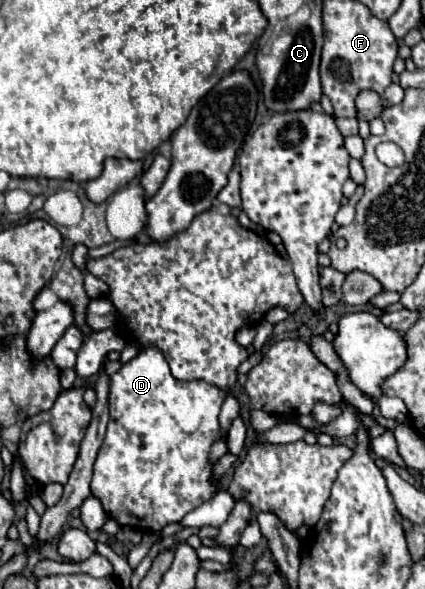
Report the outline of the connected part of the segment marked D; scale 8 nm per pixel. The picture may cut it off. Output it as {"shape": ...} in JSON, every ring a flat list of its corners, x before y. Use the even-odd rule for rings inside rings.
{"shape":[[144,348,136,358,126,362,116,374,110,376,110,422,104,442,98,450,92,476,92,496,96,496,104,512,120,526,134,530,158,532,170,522,180,522,188,512,212,500,218,492,220,480,212,478,214,464,210,462,210,448,220,438,218,414,226,392,204,380,178,382,158,352,158,348]]}

